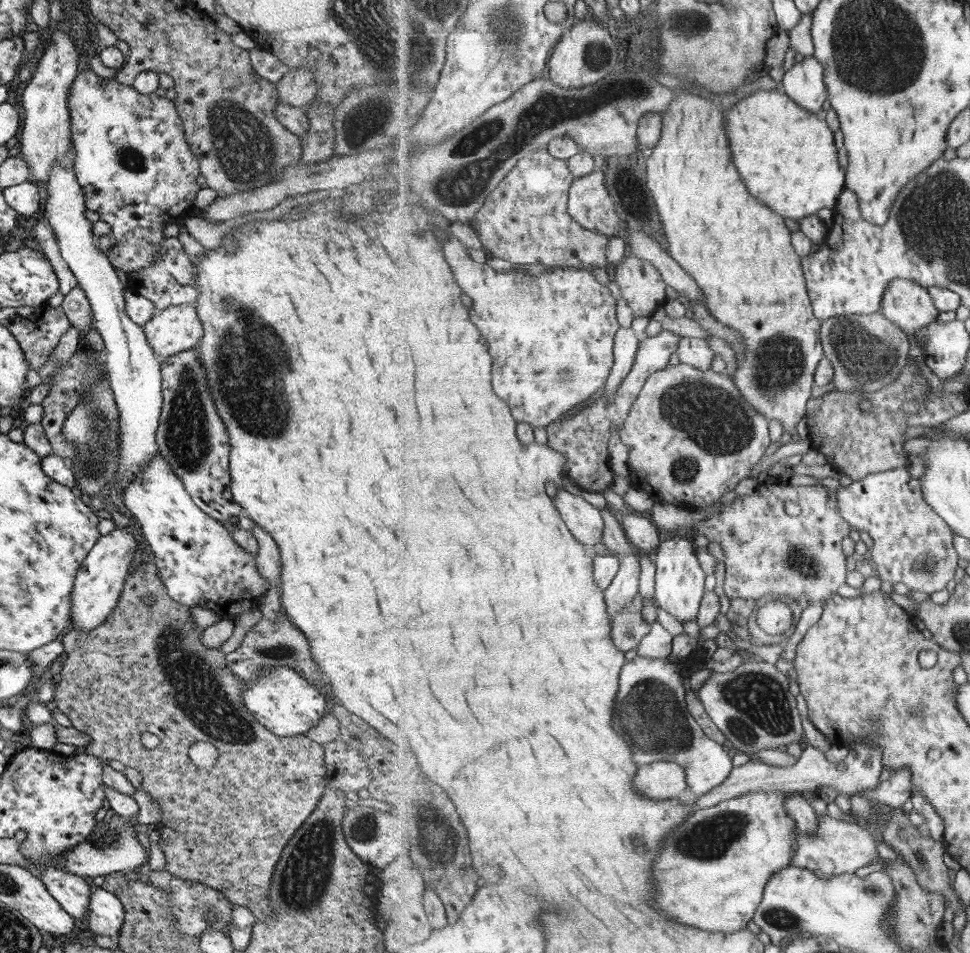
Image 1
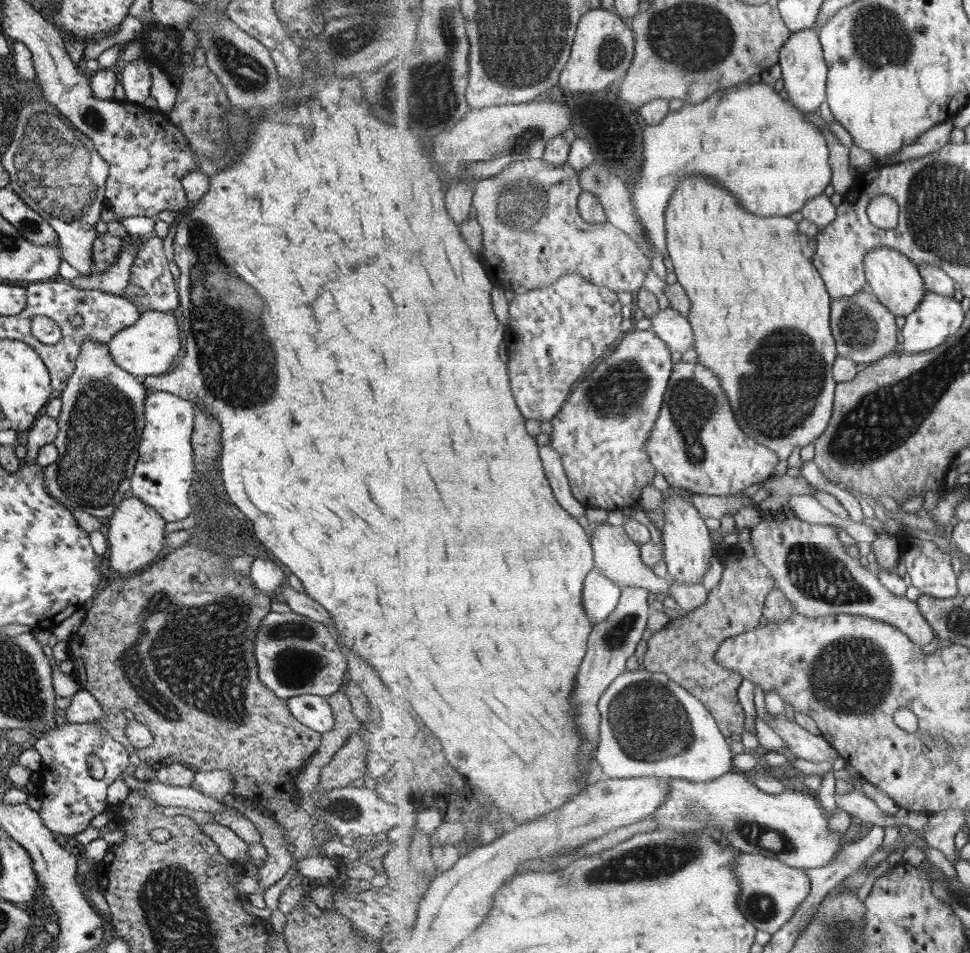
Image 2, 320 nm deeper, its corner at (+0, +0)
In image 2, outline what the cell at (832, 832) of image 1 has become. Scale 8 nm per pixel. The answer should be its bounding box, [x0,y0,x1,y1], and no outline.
[654,773,845,870]

